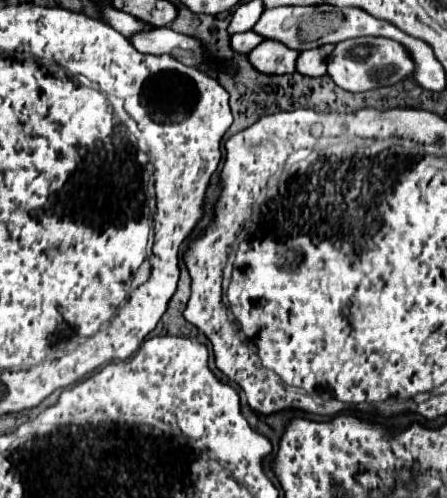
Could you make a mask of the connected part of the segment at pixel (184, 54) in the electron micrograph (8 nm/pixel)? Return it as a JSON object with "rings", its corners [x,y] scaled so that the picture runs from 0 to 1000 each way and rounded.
{"rings":[[[380,54],[318,62],[318,70],[300,70],[300,78],[291,82],[300,86],[304,102],[331,106],[331,110],[371,106],[425,135],[443,135],[443,127],[452,127],[452,90],[421,70],[385,62]]]}

